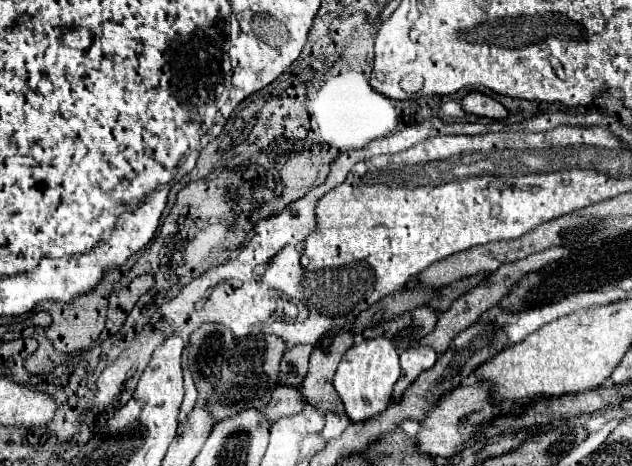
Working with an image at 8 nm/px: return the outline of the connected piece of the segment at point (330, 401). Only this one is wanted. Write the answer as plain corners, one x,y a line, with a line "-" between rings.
334,328
326,332
324,338
318,340
310,354
310,370
302,382
302,392
306,394
308,404
316,406
322,412
342,410
342,402
332,386
332,376
342,360
344,352
354,344
352,330
346,328

